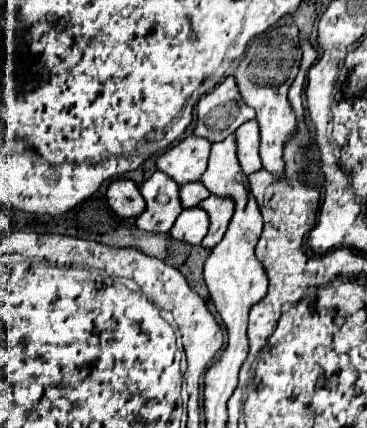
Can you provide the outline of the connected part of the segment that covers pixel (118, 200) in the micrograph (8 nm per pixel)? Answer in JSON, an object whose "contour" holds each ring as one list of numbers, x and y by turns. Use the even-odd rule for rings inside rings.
{"contour":[[116,179,108,187,108,205,118,217,138,217,146,209,146,201,142,193,138,193,138,185,130,179]]}

